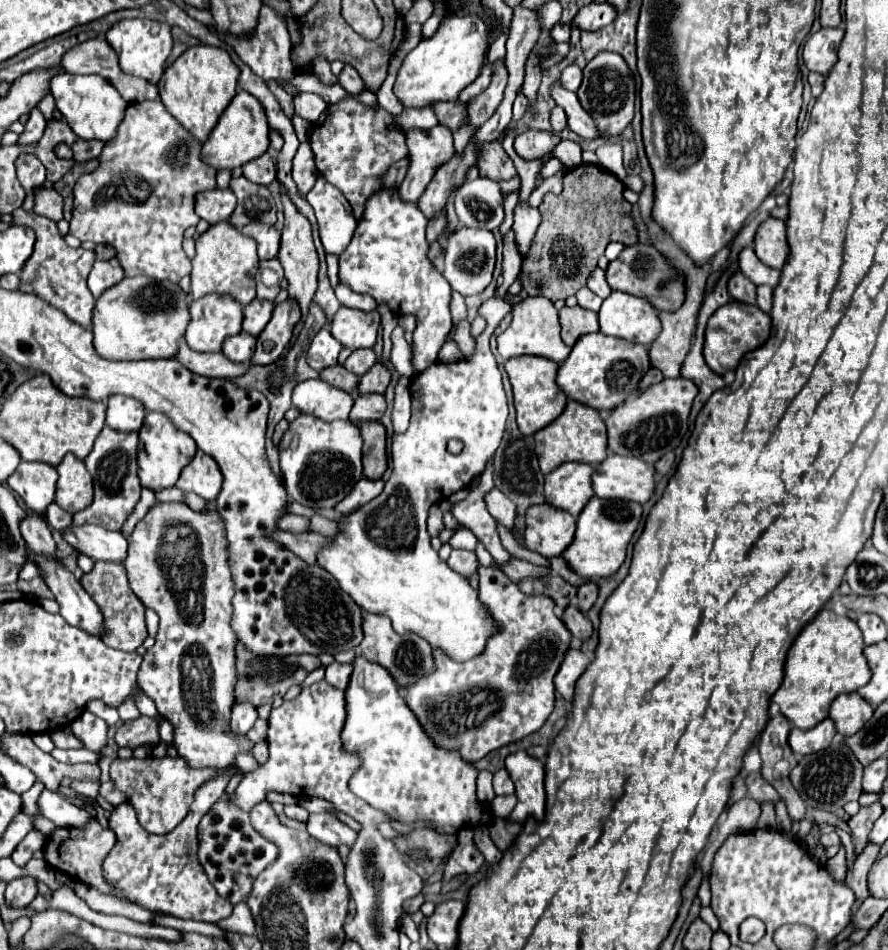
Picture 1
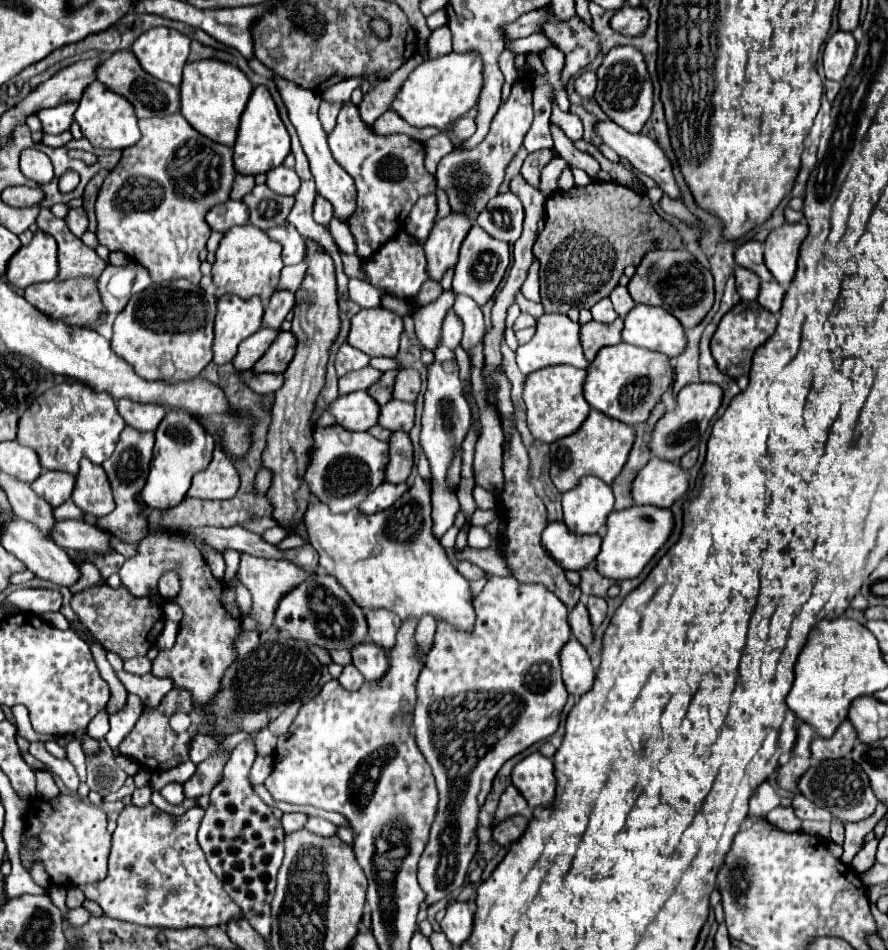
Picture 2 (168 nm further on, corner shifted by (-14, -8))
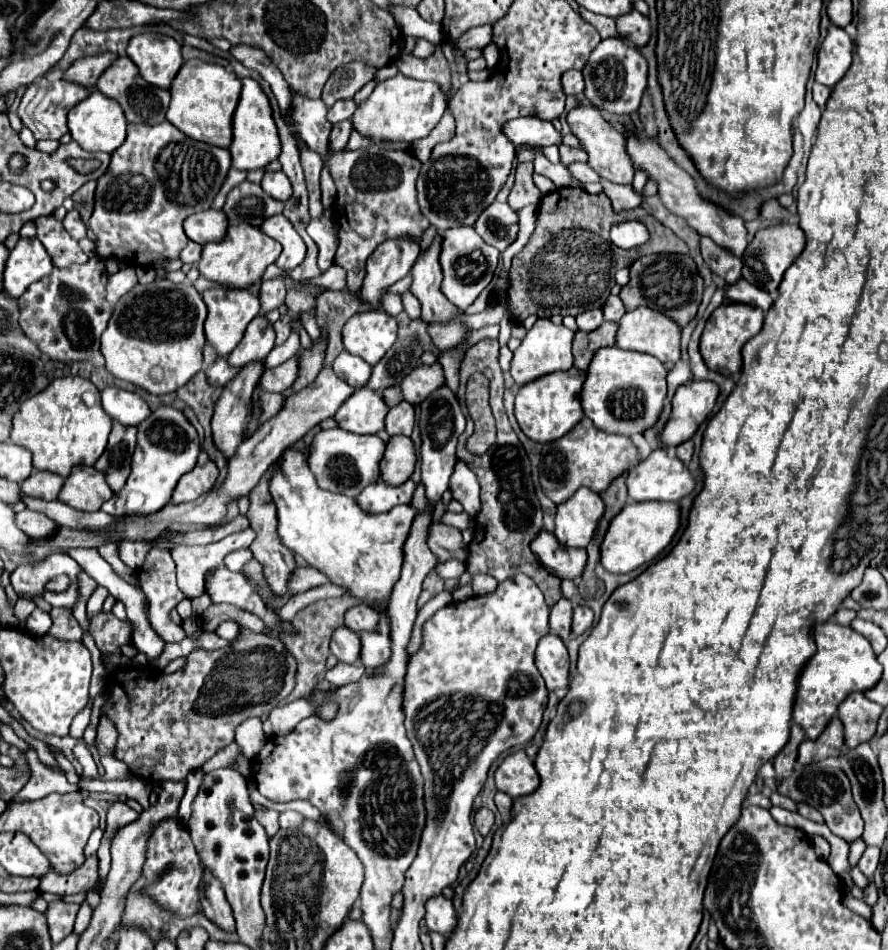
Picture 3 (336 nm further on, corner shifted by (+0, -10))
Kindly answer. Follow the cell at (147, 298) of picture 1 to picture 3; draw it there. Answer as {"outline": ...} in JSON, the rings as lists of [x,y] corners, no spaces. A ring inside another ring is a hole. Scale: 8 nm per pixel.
{"outline":[[[156,279],[150,285],[136,285],[114,309],[102,335],[102,355],[106,369],[154,395],[174,393],[202,369],[206,305],[198,291],[188,283]]]}

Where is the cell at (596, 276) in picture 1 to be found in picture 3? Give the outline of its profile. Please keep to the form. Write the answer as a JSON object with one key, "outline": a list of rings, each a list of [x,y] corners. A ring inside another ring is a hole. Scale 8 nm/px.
{"outline":[[[610,295],[610,297],[608,297],[608,301],[606,301],[606,305],[604,305],[602,311],[604,311],[604,319],[606,319],[606,321],[620,321],[622,315],[626,313],[624,303],[622,303],[620,297],[616,297],[616,295]]]}

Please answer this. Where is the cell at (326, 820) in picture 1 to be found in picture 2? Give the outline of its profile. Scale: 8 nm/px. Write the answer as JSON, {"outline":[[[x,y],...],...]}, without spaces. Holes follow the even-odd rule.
{"outline":[[[310,817],[308,823],[306,823],[306,829],[312,831],[312,833],[316,833],[316,835],[322,835],[322,837],[328,837],[328,835],[334,837],[338,833],[336,825],[332,825],[326,819],[318,819],[318,817]]]}

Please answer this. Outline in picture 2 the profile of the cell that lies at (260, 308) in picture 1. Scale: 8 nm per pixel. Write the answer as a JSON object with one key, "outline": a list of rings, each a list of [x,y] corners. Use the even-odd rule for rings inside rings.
{"outline":[[[276,291],[270,297],[270,303],[264,309],[264,317],[262,317],[264,327],[272,327],[272,329],[278,331],[282,321],[284,321],[284,317],[292,309],[292,305],[294,305],[294,295],[292,293],[288,293],[288,291]]]}

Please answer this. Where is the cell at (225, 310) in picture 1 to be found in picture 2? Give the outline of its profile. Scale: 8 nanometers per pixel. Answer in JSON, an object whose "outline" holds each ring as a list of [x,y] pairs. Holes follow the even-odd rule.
{"outline":[[[220,297],[214,319],[214,345],[212,361],[222,365],[230,363],[236,355],[240,341],[250,337],[262,327],[262,301],[258,297]]]}

